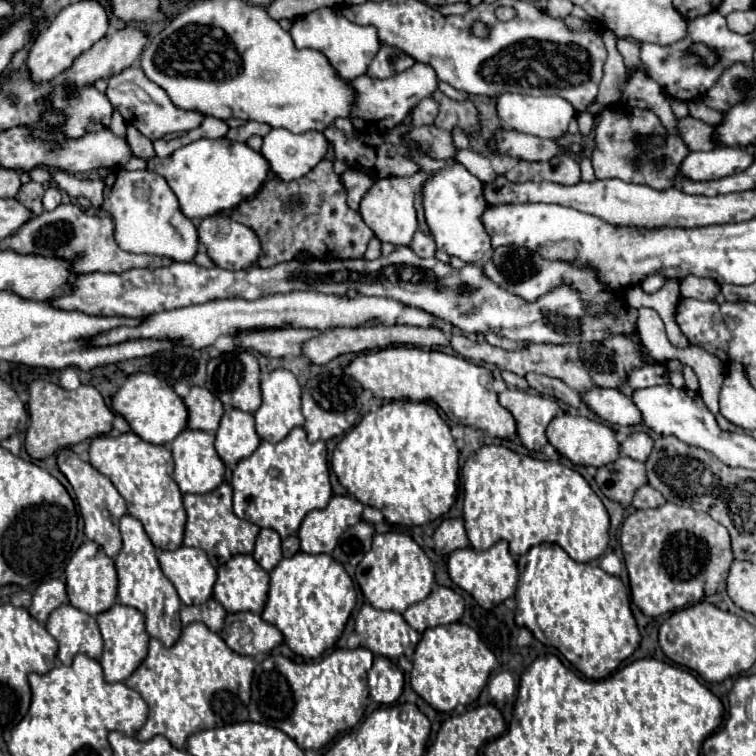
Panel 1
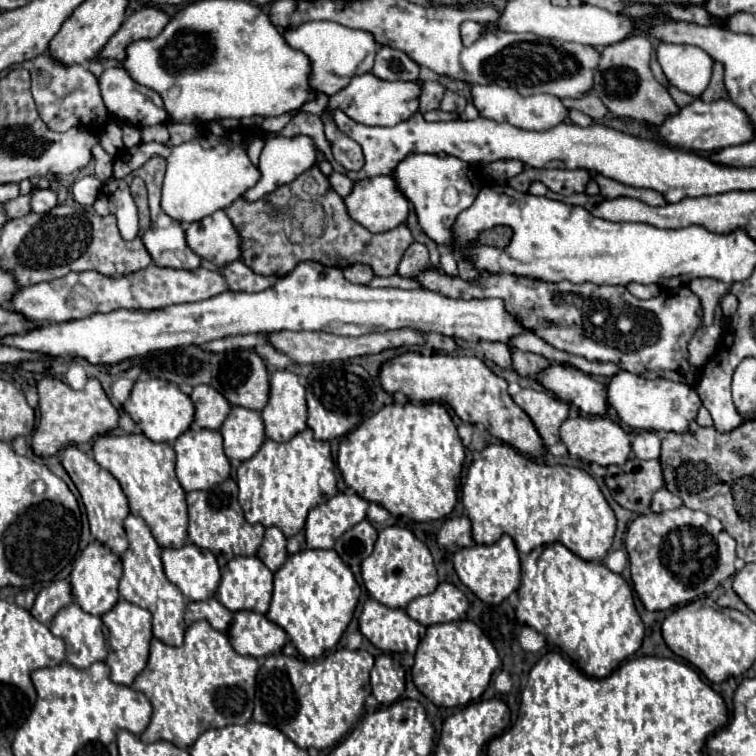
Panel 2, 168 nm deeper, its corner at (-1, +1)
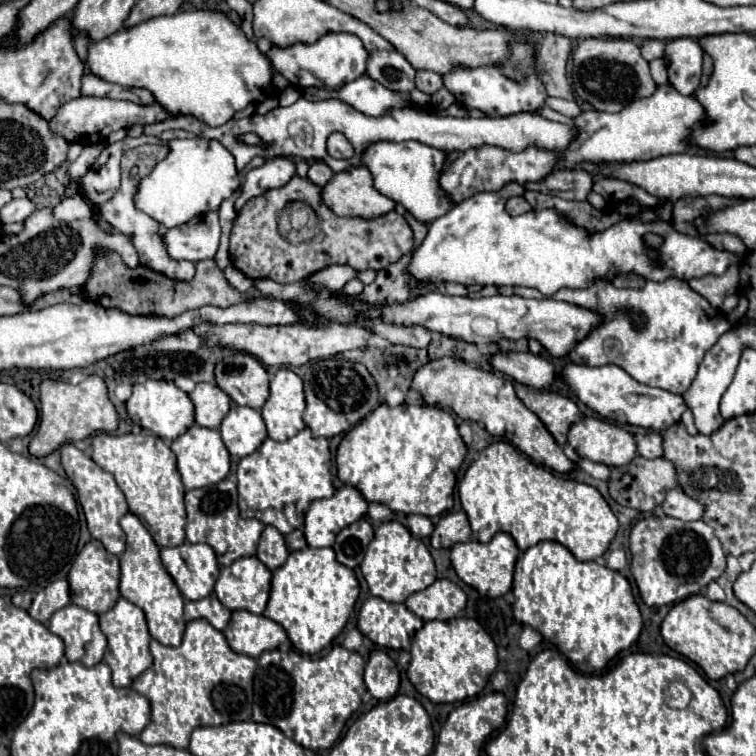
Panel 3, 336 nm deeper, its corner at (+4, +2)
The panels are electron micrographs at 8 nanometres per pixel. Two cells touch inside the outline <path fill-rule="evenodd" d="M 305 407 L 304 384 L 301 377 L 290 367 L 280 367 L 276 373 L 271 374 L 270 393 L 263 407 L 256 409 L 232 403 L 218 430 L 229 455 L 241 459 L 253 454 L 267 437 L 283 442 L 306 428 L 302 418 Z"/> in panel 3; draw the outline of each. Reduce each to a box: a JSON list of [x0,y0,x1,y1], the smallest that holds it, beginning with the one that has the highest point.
[[260,367,306,442],[218,403,268,459]]

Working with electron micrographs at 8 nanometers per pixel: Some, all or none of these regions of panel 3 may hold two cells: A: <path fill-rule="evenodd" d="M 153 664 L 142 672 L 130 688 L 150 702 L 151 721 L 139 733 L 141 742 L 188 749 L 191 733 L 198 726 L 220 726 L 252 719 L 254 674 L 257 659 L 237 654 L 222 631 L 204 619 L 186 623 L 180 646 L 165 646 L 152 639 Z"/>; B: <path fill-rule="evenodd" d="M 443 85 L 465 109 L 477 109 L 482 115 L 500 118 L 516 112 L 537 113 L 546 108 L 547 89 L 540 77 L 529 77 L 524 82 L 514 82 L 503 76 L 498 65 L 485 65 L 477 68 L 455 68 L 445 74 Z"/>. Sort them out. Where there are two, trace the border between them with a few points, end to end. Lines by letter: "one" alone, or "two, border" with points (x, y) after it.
A: one
B: one

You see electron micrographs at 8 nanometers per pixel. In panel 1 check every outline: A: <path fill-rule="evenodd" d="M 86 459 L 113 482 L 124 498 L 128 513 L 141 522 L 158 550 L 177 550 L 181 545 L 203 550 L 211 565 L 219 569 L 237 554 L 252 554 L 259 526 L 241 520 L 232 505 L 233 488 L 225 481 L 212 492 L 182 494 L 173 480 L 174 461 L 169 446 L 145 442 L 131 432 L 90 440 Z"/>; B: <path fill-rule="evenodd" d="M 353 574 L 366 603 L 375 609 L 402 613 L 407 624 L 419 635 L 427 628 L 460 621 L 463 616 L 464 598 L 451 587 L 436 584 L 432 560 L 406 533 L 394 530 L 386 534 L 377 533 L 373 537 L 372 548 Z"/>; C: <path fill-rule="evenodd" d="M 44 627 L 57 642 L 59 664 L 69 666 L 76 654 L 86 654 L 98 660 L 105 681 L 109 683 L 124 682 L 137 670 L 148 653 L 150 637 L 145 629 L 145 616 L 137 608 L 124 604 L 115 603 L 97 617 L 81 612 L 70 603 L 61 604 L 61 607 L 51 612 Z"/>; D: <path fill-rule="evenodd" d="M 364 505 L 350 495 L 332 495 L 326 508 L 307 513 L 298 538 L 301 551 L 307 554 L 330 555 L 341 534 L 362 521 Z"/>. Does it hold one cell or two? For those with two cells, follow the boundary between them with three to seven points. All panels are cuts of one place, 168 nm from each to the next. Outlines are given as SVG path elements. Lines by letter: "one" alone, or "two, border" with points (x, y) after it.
A: two, border (182, 494), (181, 501), (186, 514), (182, 544)
B: two, border (436, 584), (423, 599), (409, 605), (401, 612)
C: two, border (96, 617), (95, 620), (103, 643), (103, 649), (98, 661)
D: one

